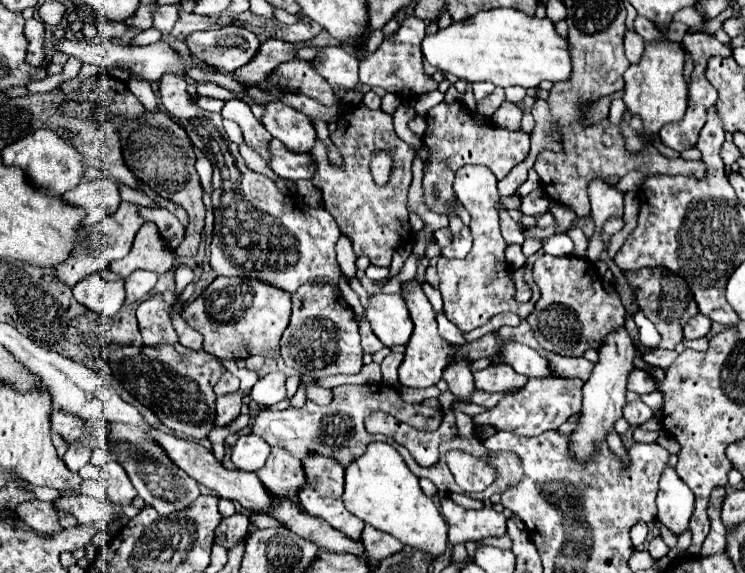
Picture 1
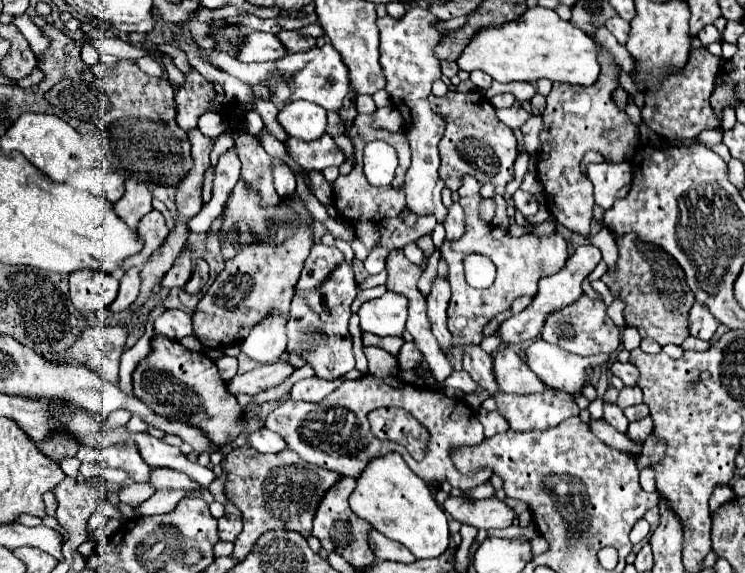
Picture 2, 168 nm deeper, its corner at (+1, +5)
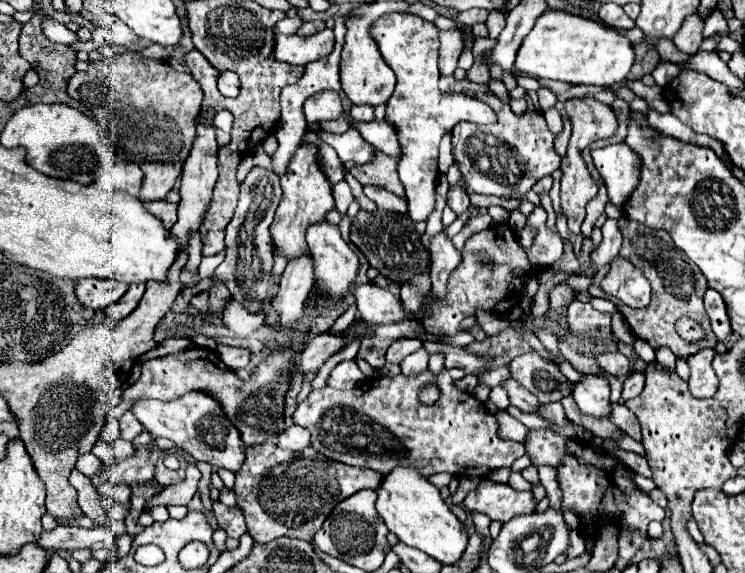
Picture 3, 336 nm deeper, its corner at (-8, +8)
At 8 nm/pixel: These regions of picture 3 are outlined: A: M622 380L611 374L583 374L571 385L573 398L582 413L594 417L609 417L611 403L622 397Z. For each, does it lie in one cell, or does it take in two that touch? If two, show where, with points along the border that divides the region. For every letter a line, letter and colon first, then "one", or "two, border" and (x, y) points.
A: two, border (598, 375), (601, 375), (608, 382), (609, 400), (611, 402)

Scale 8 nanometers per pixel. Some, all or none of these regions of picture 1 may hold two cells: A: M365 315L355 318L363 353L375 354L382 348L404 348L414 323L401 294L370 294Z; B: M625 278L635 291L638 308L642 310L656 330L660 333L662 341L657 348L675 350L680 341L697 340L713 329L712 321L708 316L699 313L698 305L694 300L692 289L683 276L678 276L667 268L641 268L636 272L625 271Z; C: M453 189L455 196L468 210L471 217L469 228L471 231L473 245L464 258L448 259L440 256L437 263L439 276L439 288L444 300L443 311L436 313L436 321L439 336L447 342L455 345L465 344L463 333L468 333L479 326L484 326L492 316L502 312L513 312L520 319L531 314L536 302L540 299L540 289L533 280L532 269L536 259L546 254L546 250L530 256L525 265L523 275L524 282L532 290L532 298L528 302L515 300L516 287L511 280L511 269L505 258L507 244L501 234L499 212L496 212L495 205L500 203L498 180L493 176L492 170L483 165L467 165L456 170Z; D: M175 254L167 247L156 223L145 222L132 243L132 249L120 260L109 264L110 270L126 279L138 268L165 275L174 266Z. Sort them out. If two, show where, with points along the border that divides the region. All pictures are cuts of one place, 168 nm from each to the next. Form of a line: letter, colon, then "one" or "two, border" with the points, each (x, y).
A: two, border (365, 314), (371, 331), (384, 347)
B: two, border (699, 313), (696, 313), (683, 326), (683, 338)
C: two, border (443, 311), (452, 322), (463, 332)
D: one

